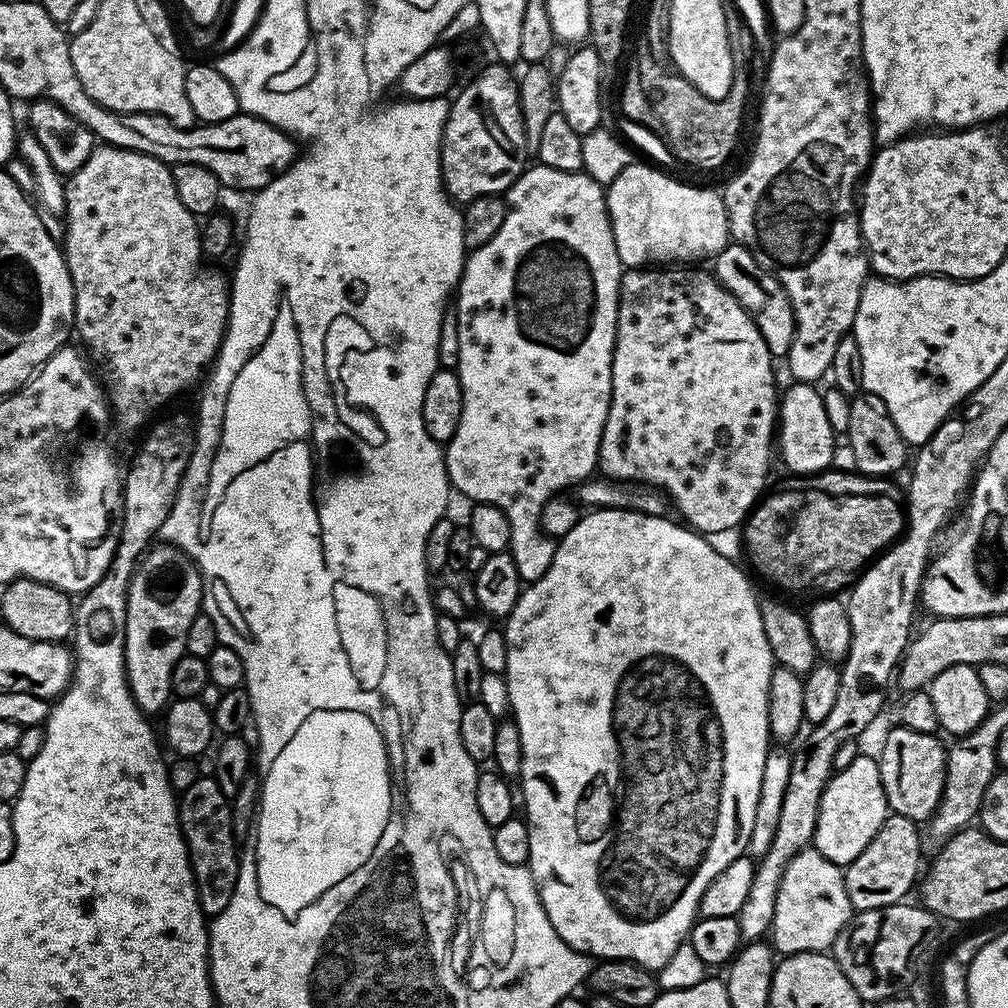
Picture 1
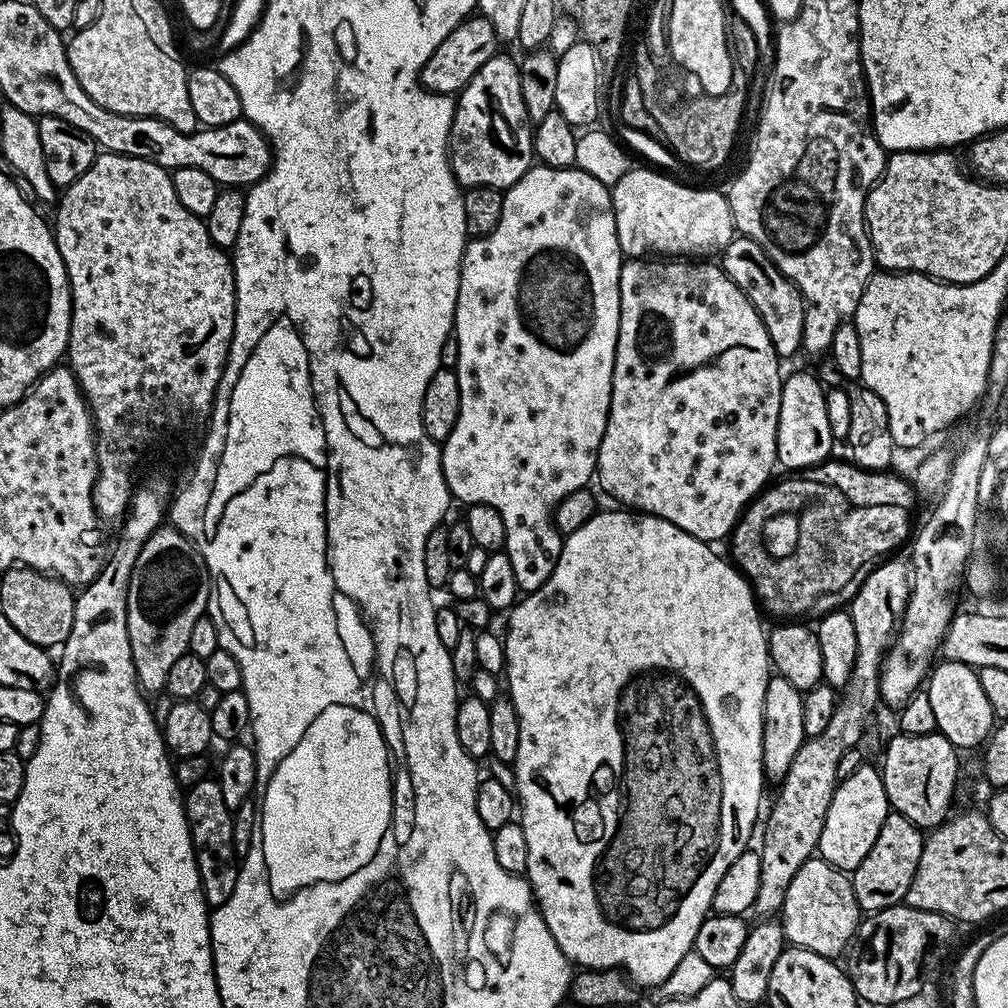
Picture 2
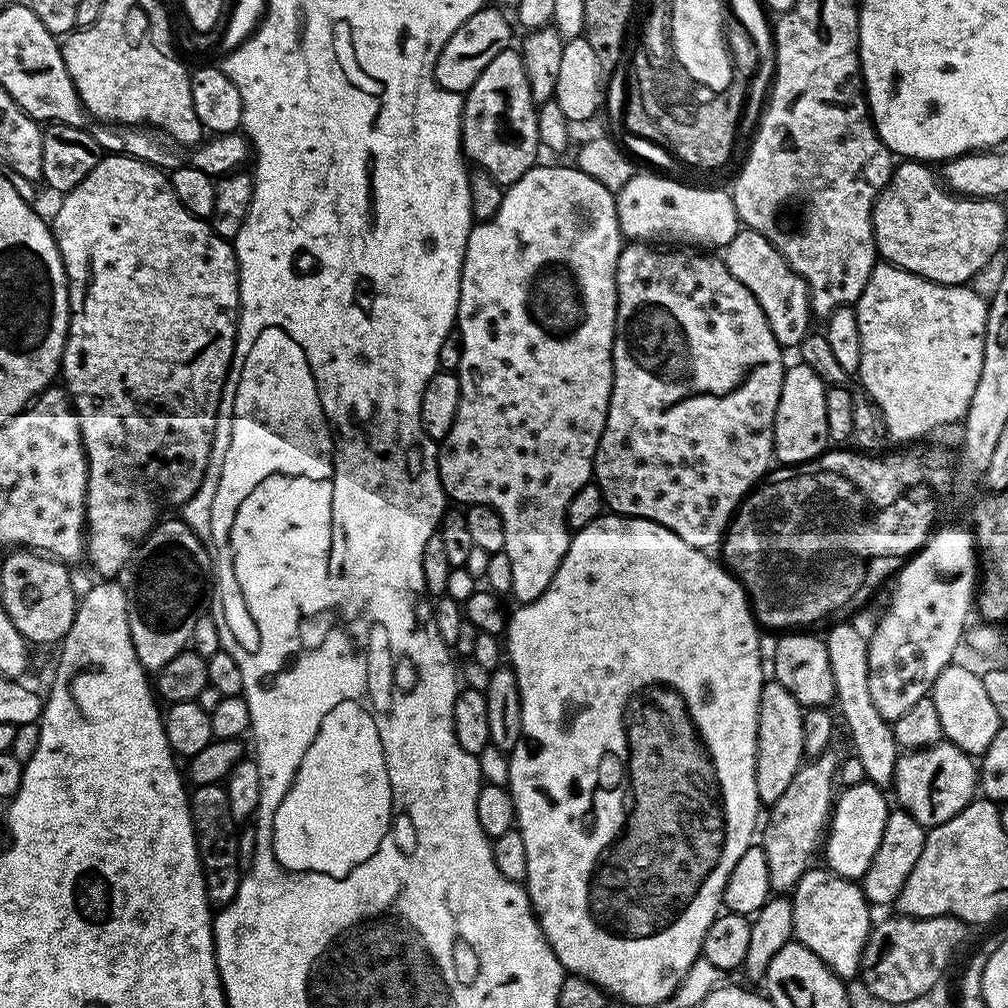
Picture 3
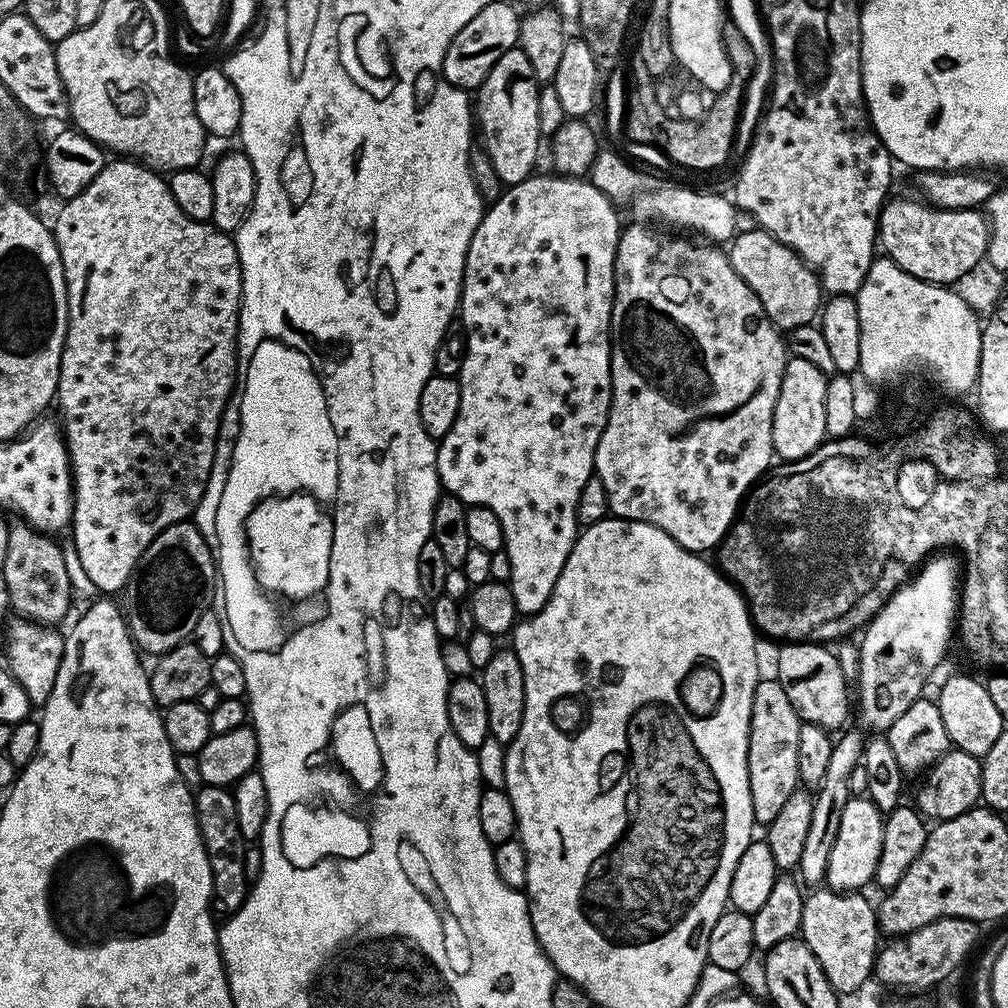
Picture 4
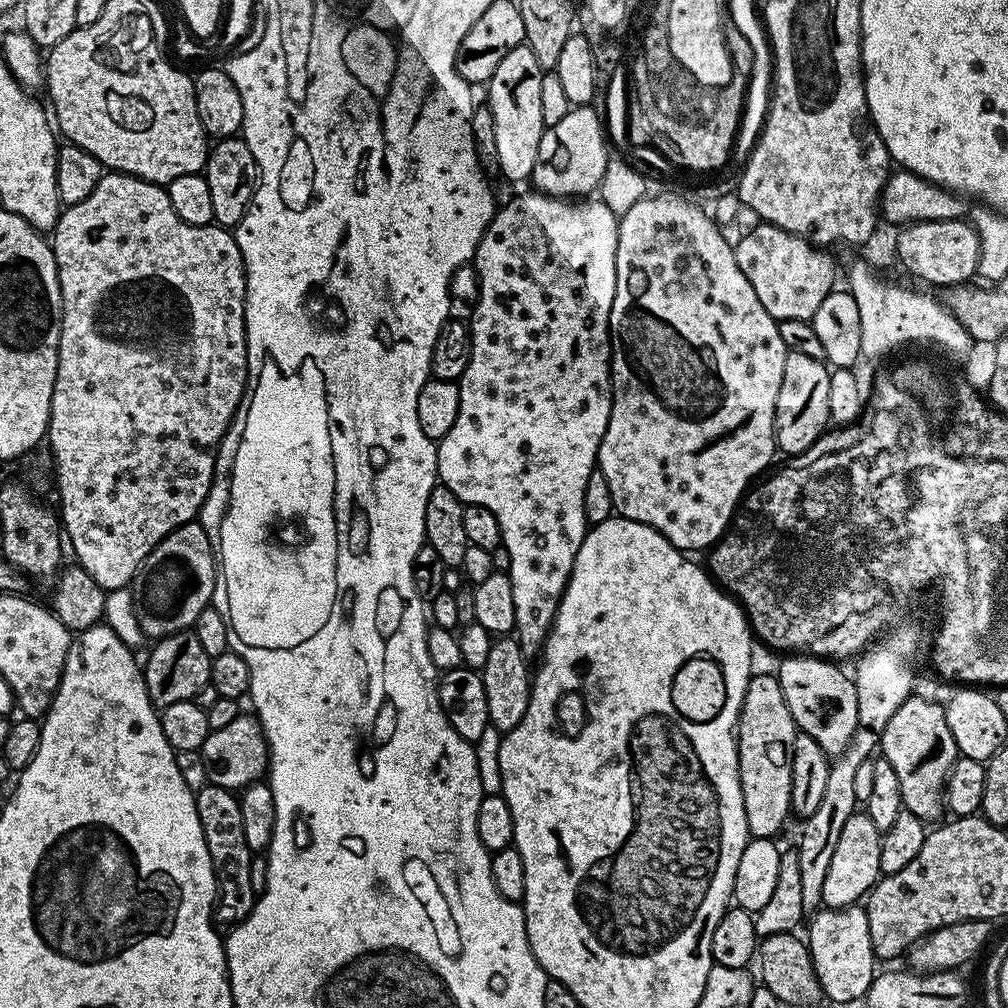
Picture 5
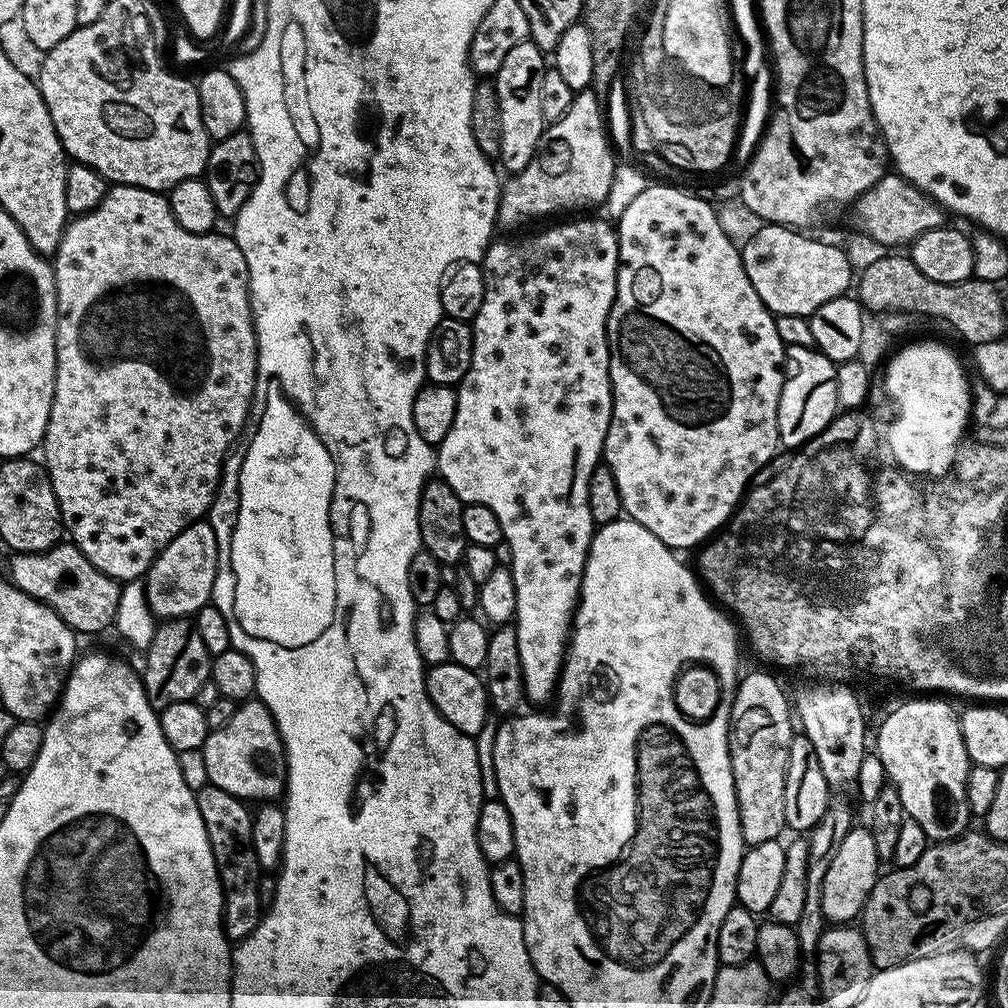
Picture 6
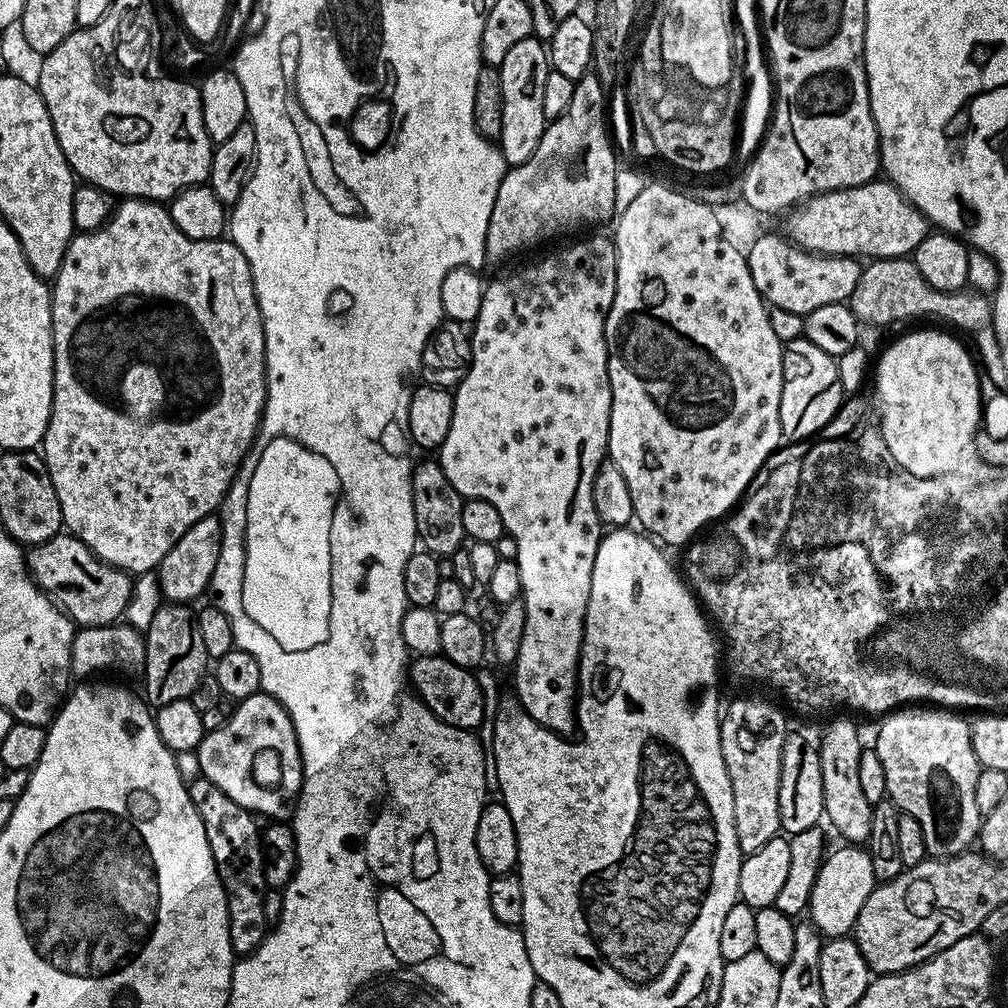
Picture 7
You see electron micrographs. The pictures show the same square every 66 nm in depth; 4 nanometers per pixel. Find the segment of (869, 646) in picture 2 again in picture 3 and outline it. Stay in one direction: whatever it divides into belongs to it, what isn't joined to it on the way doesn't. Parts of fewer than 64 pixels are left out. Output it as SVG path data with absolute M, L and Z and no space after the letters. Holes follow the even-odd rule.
M827 750L820 756L801 763L799 770L796 771L794 778L790 781L790 786L786 786L782 798L778 798L778 802L774 802L767 809L768 825L765 828L763 825L762 828L762 836L764 832L762 847L766 854L766 870L770 870L770 886L773 893L791 893L792 889L795 888L813 863L812 854L815 850L817 853L818 847L821 845L822 835L827 827L830 811L834 804L832 783L835 785L838 780L838 756L835 756L833 752L832 750Z

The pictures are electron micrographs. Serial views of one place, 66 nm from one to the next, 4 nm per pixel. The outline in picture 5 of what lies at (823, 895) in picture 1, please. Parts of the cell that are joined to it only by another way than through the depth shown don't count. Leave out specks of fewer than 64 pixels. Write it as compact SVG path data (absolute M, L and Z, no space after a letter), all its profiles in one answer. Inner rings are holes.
M863 907L829 908L811 917L807 923L806 943L820 991L832 1002L863 1001L878 972L878 961L870 942L870 922Z

